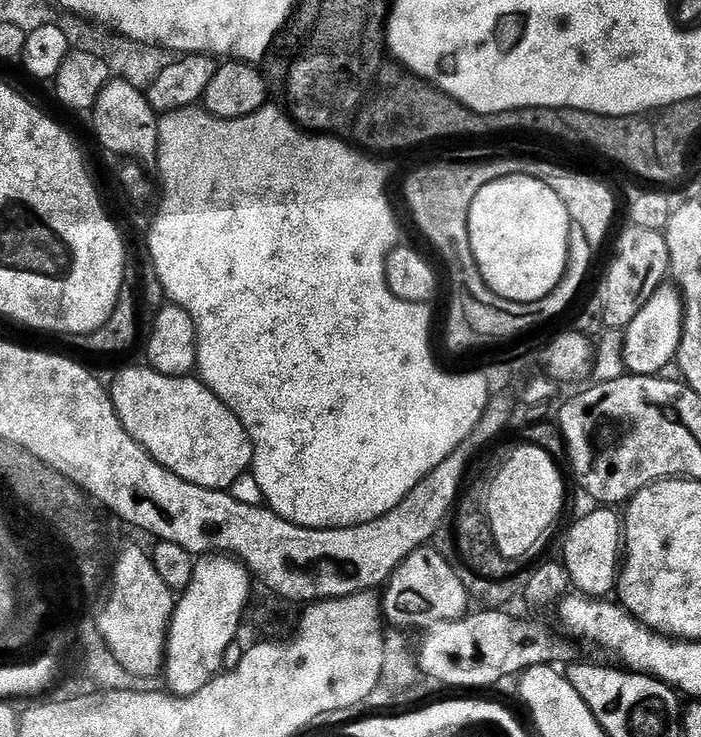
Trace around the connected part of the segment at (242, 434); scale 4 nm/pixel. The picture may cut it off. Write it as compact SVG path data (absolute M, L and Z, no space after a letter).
M145 366L145 368L124 368L116 376L116 381L110 384L110 395L112 398L112 405L116 407L116 413L118 418L122 422L122 426L125 430L133 436L133 438L140 443L147 450L151 456L153 456L163 468L169 468L174 474L178 474L178 478L182 478L186 482L190 482L194 486L202 486L203 488L209 488L215 492L222 492L231 489L232 483L235 480L240 480L252 467L252 450L253 443L251 437L248 436L248 429L245 428L243 421L236 416L236 413L224 404L220 399L212 393L203 380L199 378L193 378L191 375L186 376L167 376L161 372L156 371L151 366Z

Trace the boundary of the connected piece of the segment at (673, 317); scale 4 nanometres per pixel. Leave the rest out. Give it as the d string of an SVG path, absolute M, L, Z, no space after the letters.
M661 286L642 306L624 334L624 367L634 376L655 376L663 373L668 363L677 359L684 333L684 301L675 287Z

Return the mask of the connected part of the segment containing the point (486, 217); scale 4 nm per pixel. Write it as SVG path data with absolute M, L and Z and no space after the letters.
M504 176L478 190L468 215L472 256L484 281L502 298L533 304L560 284L567 270L572 219L558 194L533 176Z

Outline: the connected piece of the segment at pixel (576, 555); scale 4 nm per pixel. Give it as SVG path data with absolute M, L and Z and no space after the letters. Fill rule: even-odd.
M596 506L568 532L564 540L562 561L568 568L569 581L577 593L593 598L604 598L615 593L622 571L622 537L625 525L615 507ZM612 592L612 593L608 593Z

